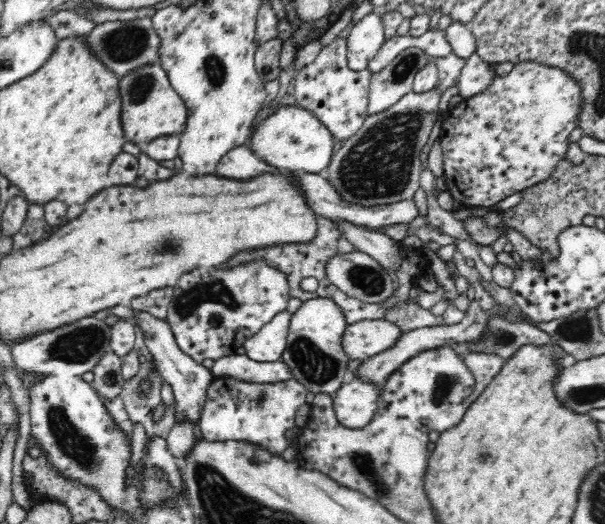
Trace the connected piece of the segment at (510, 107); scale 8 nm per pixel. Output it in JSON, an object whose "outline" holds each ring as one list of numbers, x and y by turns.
{"outline":[[524,62,515,65,506,77,496,76,494,82,488,89,473,97,463,99,458,107,446,112,441,126,440,147,443,153,443,178,446,187,452,198,459,201,463,207,491,207,515,192,522,192,529,189,546,179,554,172,554,168,565,159,568,145,570,145,570,133,576,129,576,119,578,119,578,109,580,109,580,86,566,74,566,72,558,68,550,68,538,62]]}

